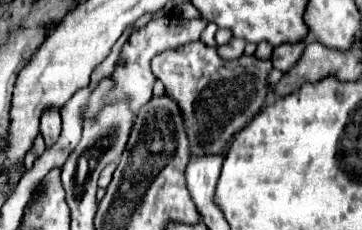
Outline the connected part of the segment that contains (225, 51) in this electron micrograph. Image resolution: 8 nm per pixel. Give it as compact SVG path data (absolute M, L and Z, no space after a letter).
M232 38L228 44L218 46L218 54L220 54L224 60L236 60L236 58L242 56L244 46L246 46L246 42L242 42L240 38Z

